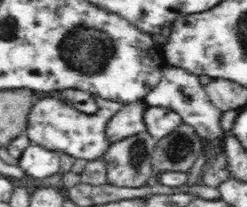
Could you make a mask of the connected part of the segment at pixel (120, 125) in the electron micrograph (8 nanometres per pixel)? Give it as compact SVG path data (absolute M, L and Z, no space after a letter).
M143 101L124 103L119 112L109 121L107 133L111 141L117 142L146 131L144 114L148 105Z

